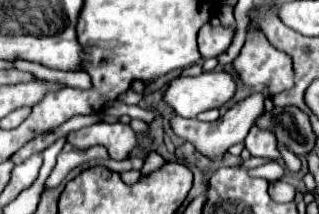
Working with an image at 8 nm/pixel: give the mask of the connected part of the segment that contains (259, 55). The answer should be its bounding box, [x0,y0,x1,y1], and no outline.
[234,29,294,95]

